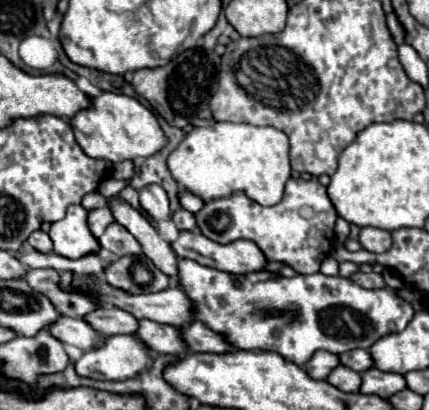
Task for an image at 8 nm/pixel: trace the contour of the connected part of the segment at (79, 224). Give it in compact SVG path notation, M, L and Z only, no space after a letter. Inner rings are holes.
M69 205L67 215L51 225L49 237L55 253L67 259L81 259L81 255L97 253L99 239L87 227L87 211L81 205Z

